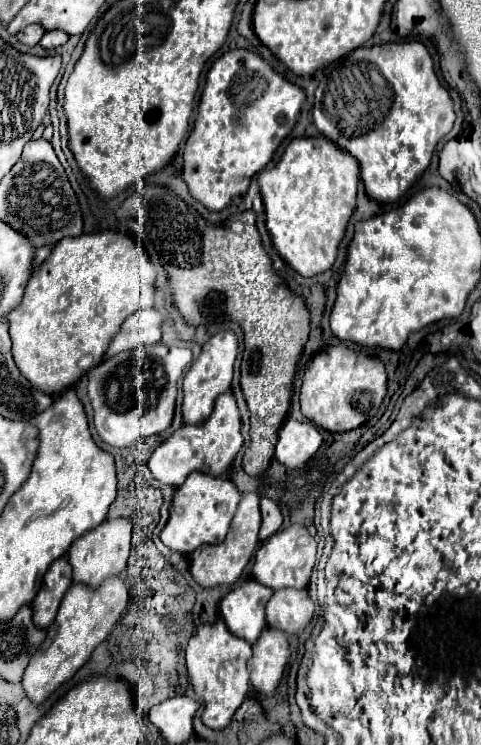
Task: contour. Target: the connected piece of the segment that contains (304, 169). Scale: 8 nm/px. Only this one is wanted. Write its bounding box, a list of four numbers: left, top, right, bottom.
[258,135,358,277]

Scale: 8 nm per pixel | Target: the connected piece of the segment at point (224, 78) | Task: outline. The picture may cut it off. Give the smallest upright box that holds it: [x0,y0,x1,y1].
[182,49,306,211]

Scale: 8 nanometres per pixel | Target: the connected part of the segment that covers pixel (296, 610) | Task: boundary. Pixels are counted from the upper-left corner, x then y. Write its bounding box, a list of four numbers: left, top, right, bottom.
[266,589,314,635]

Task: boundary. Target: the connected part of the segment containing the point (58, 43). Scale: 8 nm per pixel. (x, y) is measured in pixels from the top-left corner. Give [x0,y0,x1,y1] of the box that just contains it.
[40,31,70,49]

